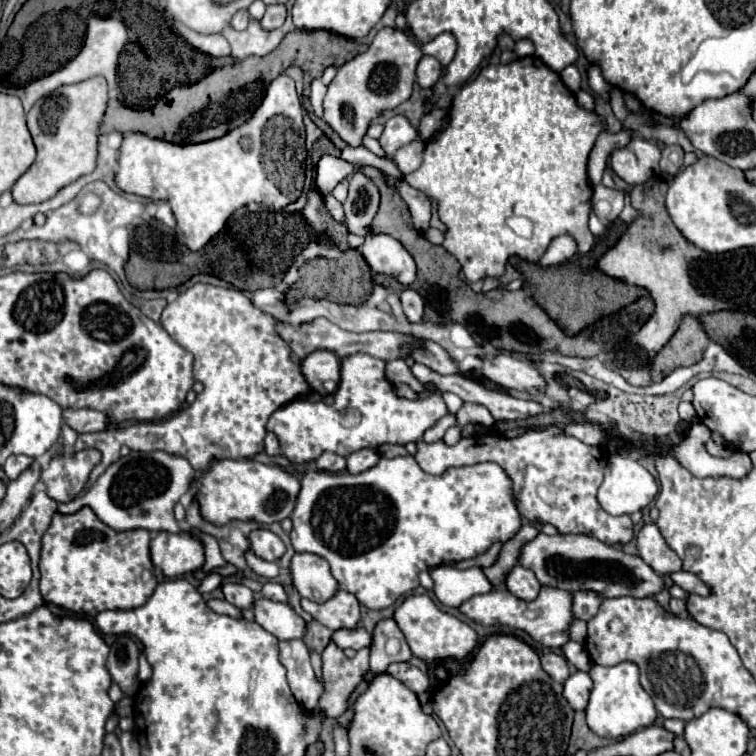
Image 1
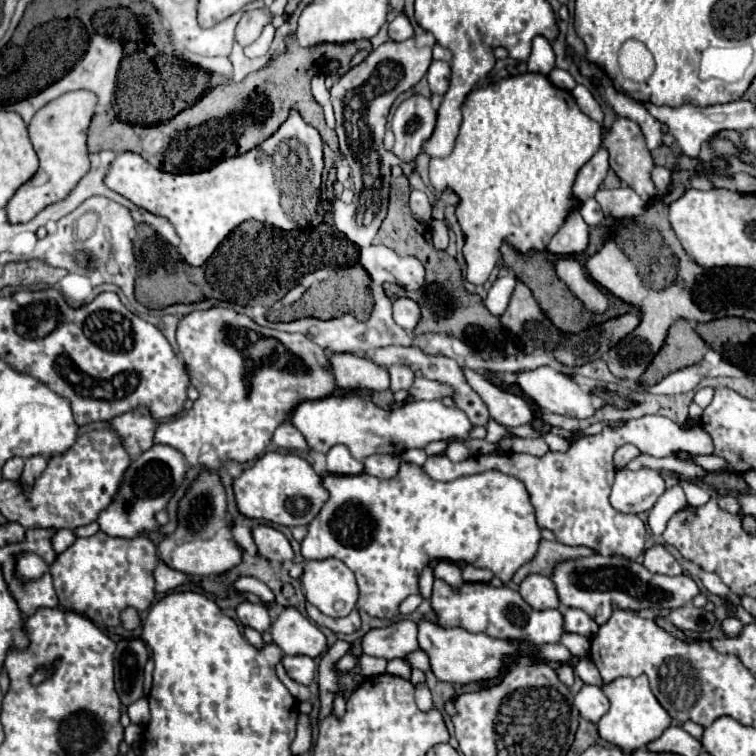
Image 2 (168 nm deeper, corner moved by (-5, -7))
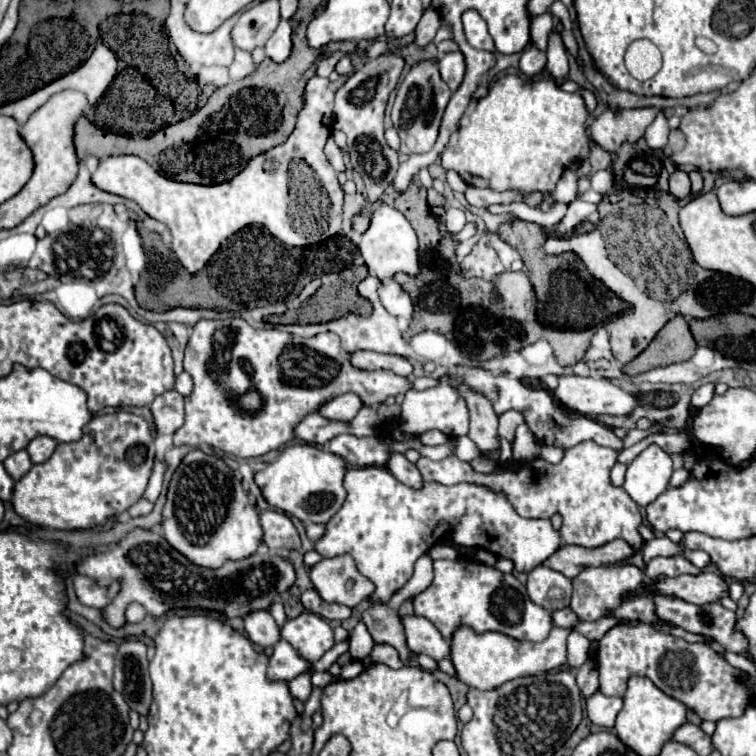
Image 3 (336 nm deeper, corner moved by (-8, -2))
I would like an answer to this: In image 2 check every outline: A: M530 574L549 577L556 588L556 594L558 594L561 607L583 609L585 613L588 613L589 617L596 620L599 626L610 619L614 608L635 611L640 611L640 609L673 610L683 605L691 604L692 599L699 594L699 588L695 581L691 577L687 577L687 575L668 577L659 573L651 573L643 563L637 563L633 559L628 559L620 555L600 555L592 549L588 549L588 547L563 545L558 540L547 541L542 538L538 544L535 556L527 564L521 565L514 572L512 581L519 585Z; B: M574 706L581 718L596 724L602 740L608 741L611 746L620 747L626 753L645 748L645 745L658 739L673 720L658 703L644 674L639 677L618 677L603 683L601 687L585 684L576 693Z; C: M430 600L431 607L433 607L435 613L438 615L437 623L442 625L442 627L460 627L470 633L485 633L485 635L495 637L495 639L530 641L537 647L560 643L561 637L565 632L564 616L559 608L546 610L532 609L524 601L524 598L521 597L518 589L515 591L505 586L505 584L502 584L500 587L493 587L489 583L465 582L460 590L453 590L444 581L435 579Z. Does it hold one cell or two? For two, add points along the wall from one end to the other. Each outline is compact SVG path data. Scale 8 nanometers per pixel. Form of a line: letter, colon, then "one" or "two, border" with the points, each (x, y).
A: two, border (595, 553), (560, 560), (552, 568), (549, 576)
B: two, border (601, 687), (601, 691), (607, 698), (609, 705), (605, 713), (597, 721), (597, 724)
C: one

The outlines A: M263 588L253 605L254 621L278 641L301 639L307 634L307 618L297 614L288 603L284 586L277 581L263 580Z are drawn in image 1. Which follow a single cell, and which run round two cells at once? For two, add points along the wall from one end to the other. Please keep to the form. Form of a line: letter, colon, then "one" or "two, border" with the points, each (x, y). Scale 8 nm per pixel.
A: two, border (257, 595), (276, 601), (287, 602)

